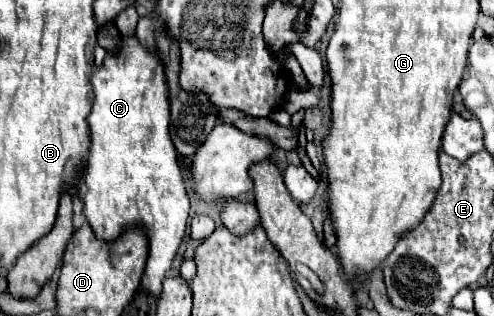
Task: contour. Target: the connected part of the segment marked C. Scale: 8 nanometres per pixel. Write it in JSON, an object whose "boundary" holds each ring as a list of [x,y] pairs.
{"boundary":[[[136,33],[120,35],[122,43],[116,53],[108,53],[102,67],[94,67],[90,83],[94,89],[94,103],[88,115],[90,127],[90,153],[86,159],[86,193],[84,193],[84,213],[96,237],[102,241],[116,239],[126,227],[142,225],[148,233],[150,253],[146,261],[146,271],[142,277],[142,287],[160,295],[162,279],[168,275],[172,267],[172,259],[180,247],[180,241],[186,233],[190,199],[186,191],[186,183],[180,173],[178,155],[170,139],[170,103],[168,103],[168,87],[164,77],[164,63],[158,51],[150,51],[138,43]]]}

